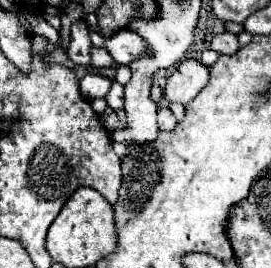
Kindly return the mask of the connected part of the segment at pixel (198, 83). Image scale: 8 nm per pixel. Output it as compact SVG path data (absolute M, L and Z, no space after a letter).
M186 59L178 65L178 69L168 77L164 87L164 97L168 101L178 101L182 105L190 103L210 79L208 67L200 61Z

